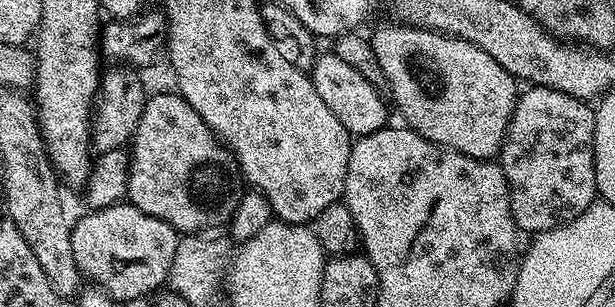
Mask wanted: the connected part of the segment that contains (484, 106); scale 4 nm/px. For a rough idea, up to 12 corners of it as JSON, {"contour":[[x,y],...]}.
{"contour":[[413,26],[369,41],[422,138],[494,159],[516,79],[489,52]]}

